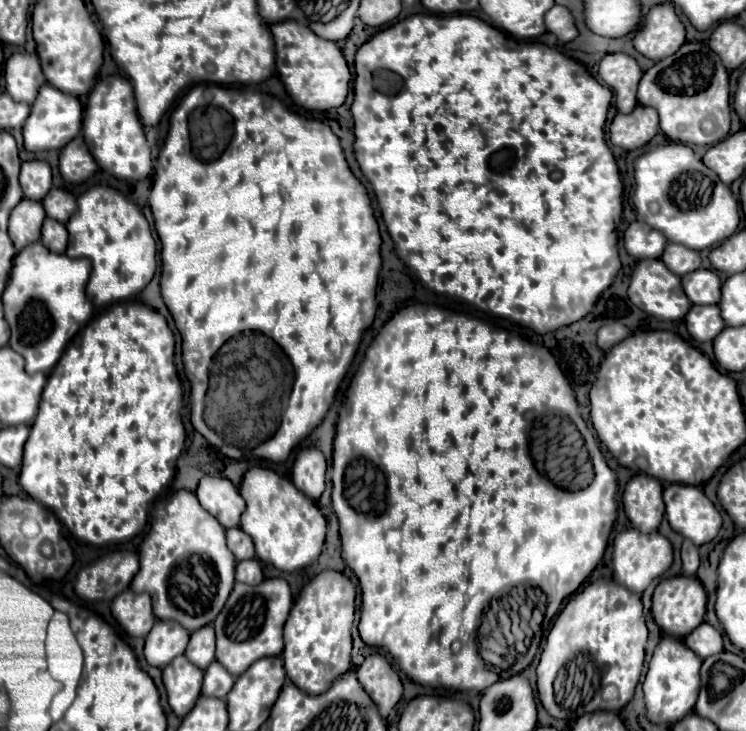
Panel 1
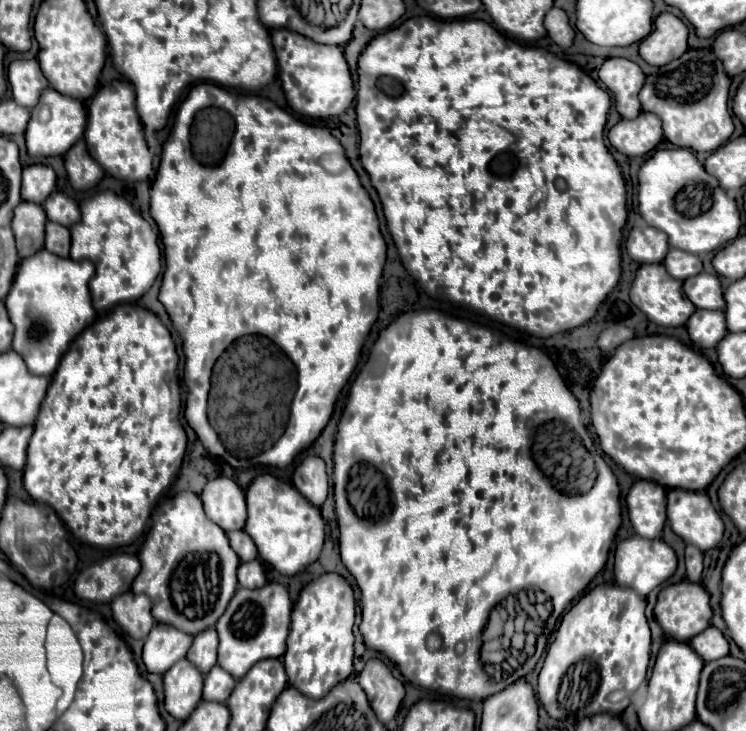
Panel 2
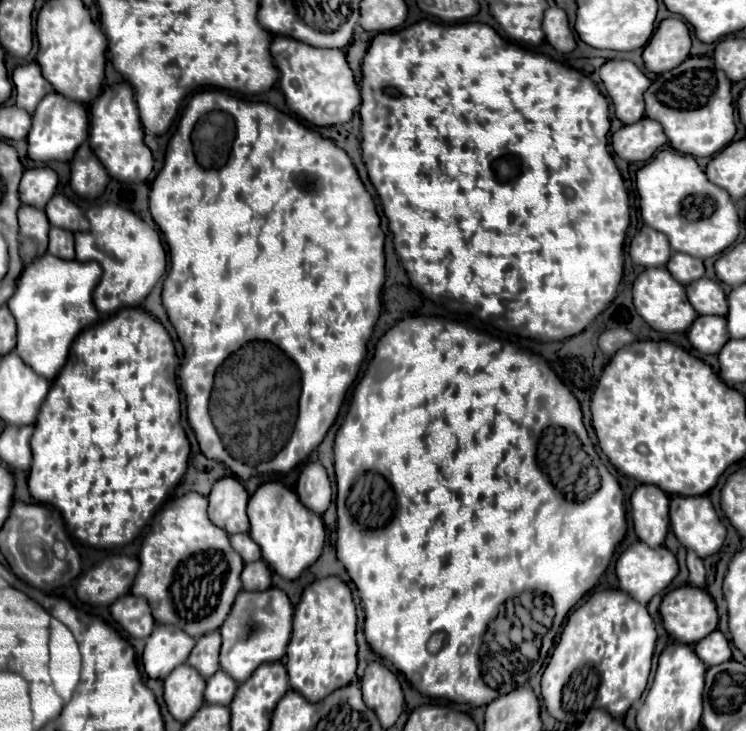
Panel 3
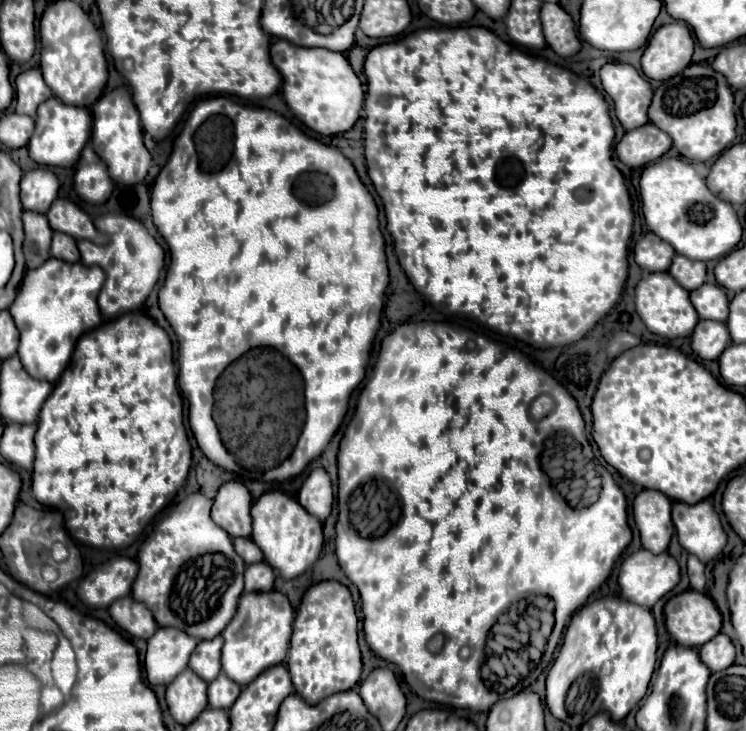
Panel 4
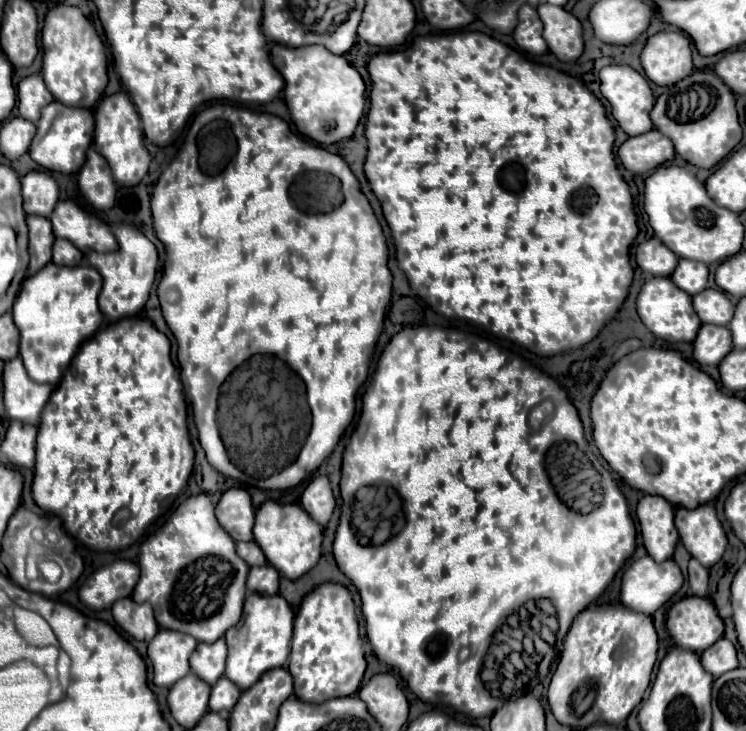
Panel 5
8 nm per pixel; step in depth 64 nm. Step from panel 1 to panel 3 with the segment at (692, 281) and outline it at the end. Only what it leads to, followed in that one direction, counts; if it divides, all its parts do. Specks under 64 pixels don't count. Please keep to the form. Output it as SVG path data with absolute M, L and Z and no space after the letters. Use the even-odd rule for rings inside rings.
M700 278L686 286L688 300L700 316L726 316L728 302L720 282L710 278Z

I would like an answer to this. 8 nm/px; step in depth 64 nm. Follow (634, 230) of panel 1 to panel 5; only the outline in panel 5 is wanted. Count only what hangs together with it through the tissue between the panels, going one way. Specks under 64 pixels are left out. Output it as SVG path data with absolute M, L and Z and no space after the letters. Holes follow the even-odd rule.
M650 238L638 246L636 262L652 276L670 276L678 264L678 256L658 238Z

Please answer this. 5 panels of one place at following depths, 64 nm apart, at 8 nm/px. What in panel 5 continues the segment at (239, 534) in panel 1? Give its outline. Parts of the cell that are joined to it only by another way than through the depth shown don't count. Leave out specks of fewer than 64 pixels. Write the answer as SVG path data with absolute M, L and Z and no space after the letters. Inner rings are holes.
M238 542L236 544L236 552L238 556L248 564L248 566L256 566L256 564L266 564L266 556L260 550L260 546L256 542Z

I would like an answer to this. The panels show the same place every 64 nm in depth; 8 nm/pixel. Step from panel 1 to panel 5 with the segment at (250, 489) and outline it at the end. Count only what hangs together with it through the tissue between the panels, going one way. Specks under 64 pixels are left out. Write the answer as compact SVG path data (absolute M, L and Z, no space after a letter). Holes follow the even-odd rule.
M266 502L256 512L254 540L266 554L268 564L272 564L282 576L296 580L312 570L322 554L322 526L316 524L300 506Z

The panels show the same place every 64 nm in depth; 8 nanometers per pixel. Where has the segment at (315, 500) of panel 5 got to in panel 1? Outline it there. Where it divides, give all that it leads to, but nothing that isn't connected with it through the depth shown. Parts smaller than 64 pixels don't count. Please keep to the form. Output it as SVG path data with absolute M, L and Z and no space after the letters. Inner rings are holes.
M304 448L298 452L292 466L292 482L308 498L318 500L326 488L326 460L316 448Z

